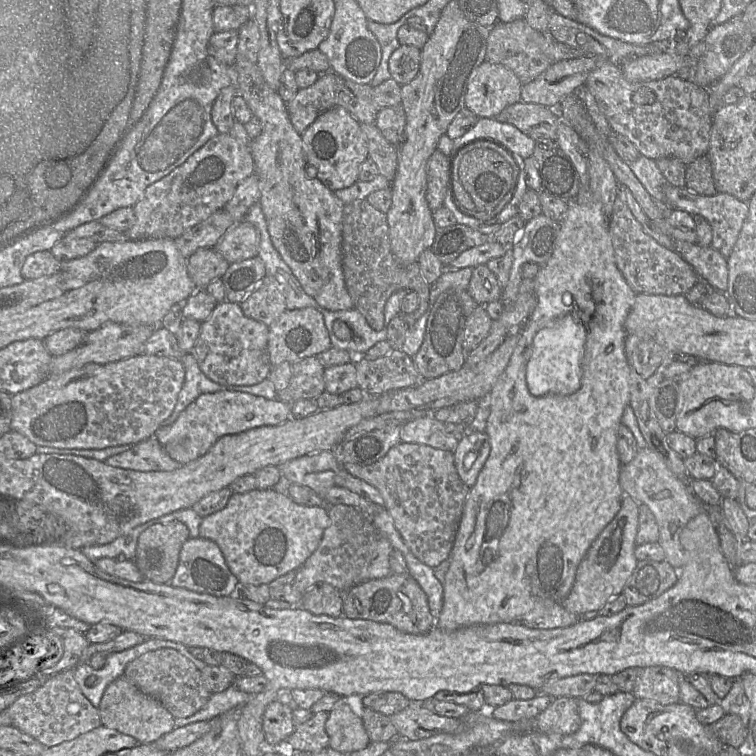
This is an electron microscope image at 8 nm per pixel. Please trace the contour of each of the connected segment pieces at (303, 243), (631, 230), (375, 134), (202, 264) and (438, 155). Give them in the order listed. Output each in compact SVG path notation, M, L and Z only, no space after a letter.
M257 64L234 66L234 84L247 103L254 117L262 123L261 134L251 141L250 149L255 163L255 173L260 182L259 204L264 213L268 232L275 249L289 266L304 292L312 297L320 307L335 312L354 308L347 291L342 270L342 219L344 204L331 190L317 179L306 175L306 157L301 135L294 129L287 110L287 104L277 90L265 81Z
M618 194L610 218L610 235L616 266L628 285L636 294L685 295L700 279L699 276L675 250L660 245L642 228Z
M360 124L368 146L368 158L377 166L379 175L392 182L397 169L396 146L390 144L375 124Z
M200 248L187 259L187 271L198 290L221 279L230 264L215 248Z
M438 149L428 159L426 201L432 212L443 206L450 166L448 156Z

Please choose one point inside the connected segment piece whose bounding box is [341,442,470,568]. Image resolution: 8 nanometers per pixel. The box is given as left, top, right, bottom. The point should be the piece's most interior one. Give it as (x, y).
(422, 491)

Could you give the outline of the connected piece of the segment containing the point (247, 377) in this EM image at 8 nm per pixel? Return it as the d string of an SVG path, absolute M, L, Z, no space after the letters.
M221 302L201 323L197 341L190 352L202 373L225 386L252 386L269 377L269 327L244 316L238 303Z

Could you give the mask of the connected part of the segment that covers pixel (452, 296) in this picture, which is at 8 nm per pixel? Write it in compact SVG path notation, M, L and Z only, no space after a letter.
M450 288L436 298L430 307L423 343L413 357L413 363L421 379L434 379L457 371L465 365L466 353L462 347L465 323L477 306L478 303L467 290Z

